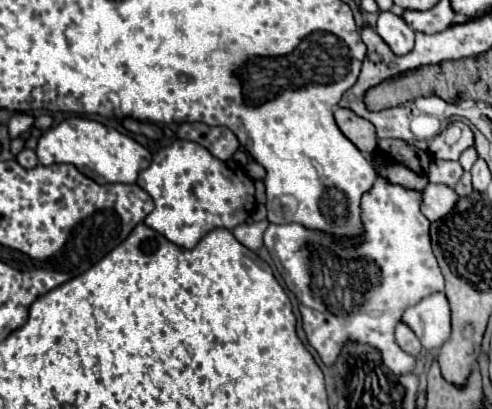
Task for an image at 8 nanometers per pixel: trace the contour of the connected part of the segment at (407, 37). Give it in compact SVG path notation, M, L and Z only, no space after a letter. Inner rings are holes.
M380 12L376 32L396 56L404 56L414 48L414 30L394 12Z

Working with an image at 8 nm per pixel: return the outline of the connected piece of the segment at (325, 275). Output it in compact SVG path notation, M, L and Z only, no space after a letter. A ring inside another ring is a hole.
M384 178L374 182L374 188L362 198L362 222L364 236L360 240L334 240L332 236L316 230L308 230L302 224L270 224L264 232L264 246L268 248L278 272L286 286L298 296L304 306L302 314L304 332L308 342L316 348L322 362L332 366L340 354L346 338L360 344L370 344L382 352L384 364L394 374L408 374L414 368L414 356L406 354L394 340L394 326L400 322L402 312L426 298L432 292L444 290L444 278L430 246L430 222L420 212L422 194L406 190L396 184L388 184Z

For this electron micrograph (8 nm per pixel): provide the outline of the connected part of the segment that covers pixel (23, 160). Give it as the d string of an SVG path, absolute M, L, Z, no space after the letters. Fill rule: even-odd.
M24 148L24 150L16 156L16 160L18 160L18 164L20 164L22 168L34 168L34 166L38 164L36 152L34 152L34 150L28 150L28 148Z

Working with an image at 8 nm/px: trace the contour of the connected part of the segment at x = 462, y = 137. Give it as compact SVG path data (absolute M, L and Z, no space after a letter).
M450 122L428 146L432 158L458 160L460 154L474 144L472 130L464 122Z

